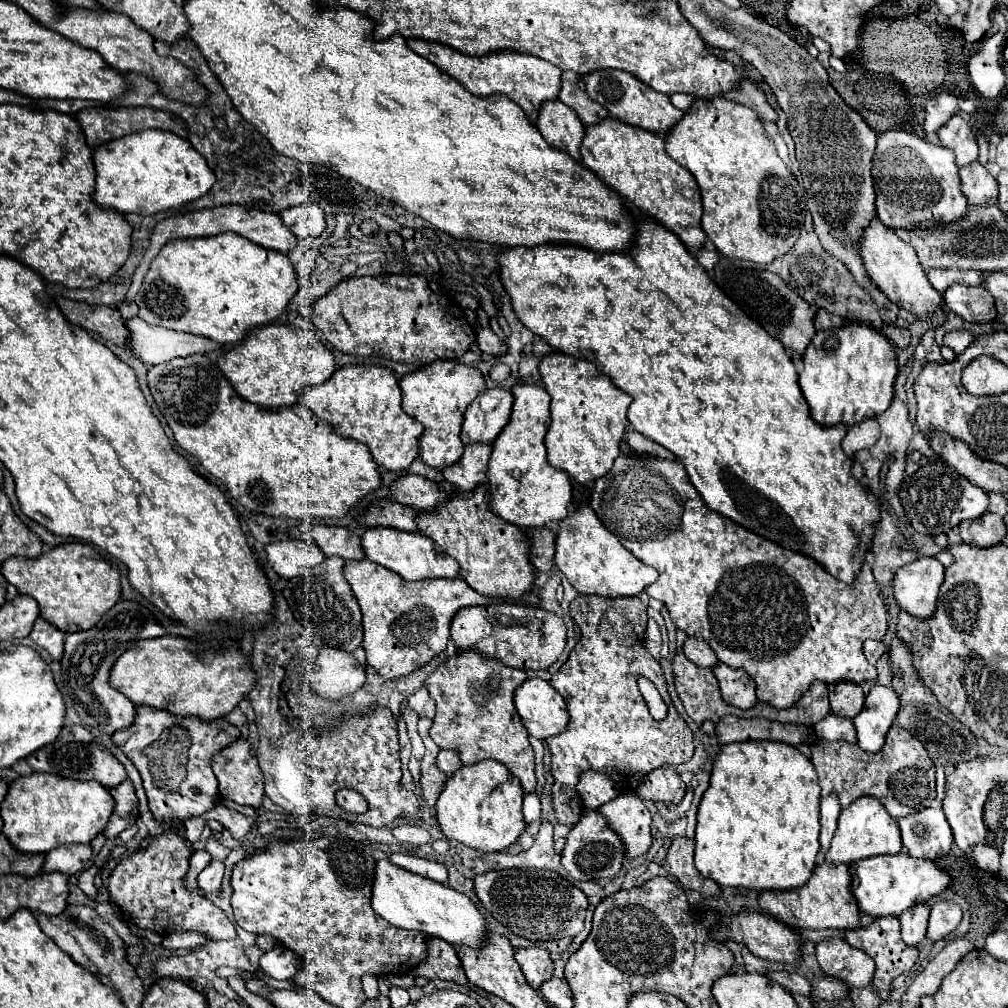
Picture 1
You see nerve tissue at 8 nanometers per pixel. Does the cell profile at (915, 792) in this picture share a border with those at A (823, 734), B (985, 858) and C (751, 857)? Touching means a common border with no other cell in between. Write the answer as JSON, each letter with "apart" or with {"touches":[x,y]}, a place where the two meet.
{"A":{"touches":[836,740]},"B":"apart","C":{"touches":[816,775]}}

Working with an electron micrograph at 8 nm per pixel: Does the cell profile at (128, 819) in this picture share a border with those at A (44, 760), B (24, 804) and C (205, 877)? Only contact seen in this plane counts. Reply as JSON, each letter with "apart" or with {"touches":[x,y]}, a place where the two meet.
{"A":{"touches":[118,784]},"B":{"touches":[112,810]},"C":"apart"}

